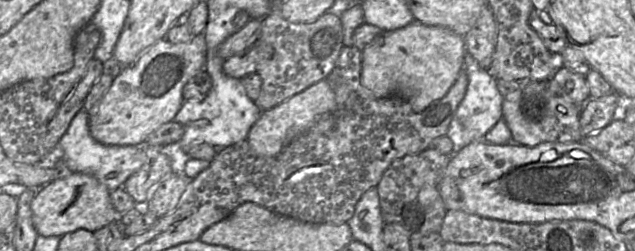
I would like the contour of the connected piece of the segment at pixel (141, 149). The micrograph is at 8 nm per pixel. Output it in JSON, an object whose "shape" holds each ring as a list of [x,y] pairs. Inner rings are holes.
{"shape":[[[81,108],[72,119],[67,131],[58,142],[61,149],[61,162],[67,172],[91,175],[104,184],[111,192],[123,187],[124,182],[144,164],[145,145],[105,145],[96,141],[90,134],[89,114]]]}

